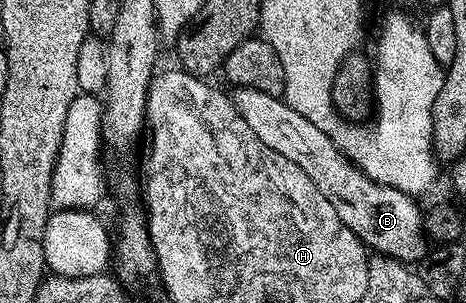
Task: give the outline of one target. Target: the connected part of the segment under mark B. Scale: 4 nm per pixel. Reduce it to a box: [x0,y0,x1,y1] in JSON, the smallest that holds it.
[233,88,428,263]

